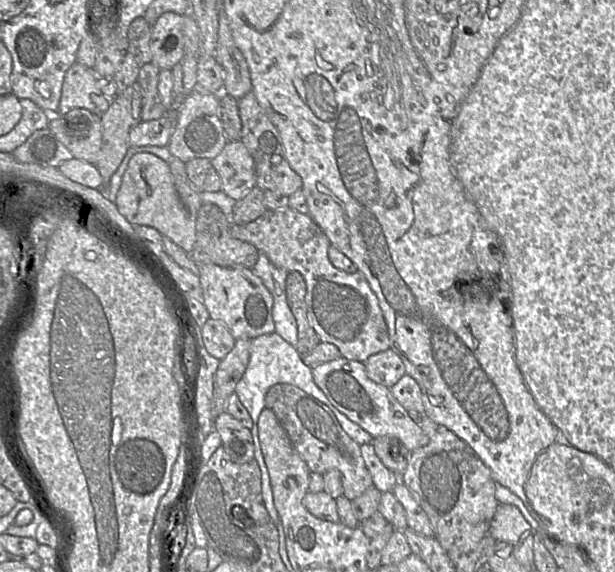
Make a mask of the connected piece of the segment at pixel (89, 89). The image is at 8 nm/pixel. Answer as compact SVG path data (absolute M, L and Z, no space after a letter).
M75 62L65 74L57 113L65 115L72 109L85 108L98 114L92 101L92 95L102 94L98 89L98 77L94 68Z

